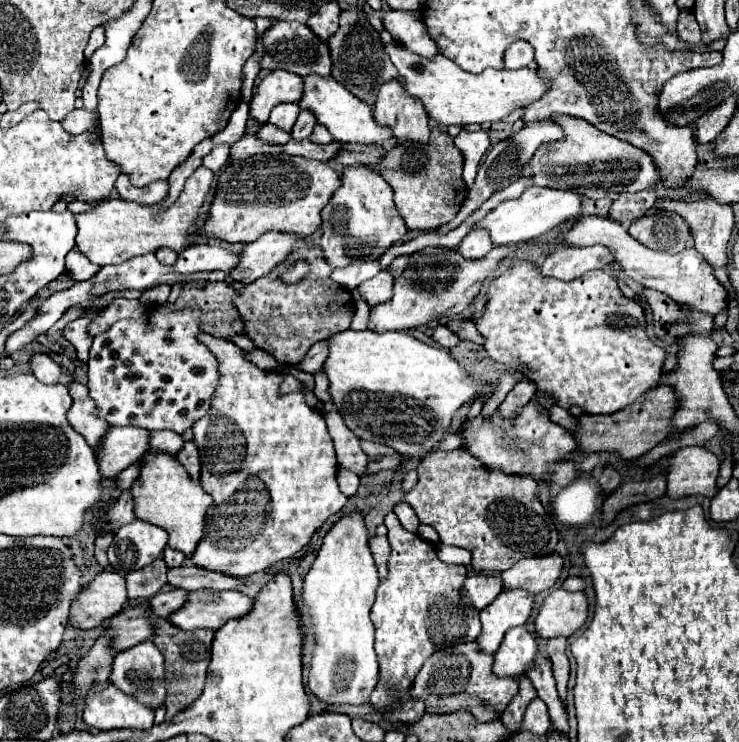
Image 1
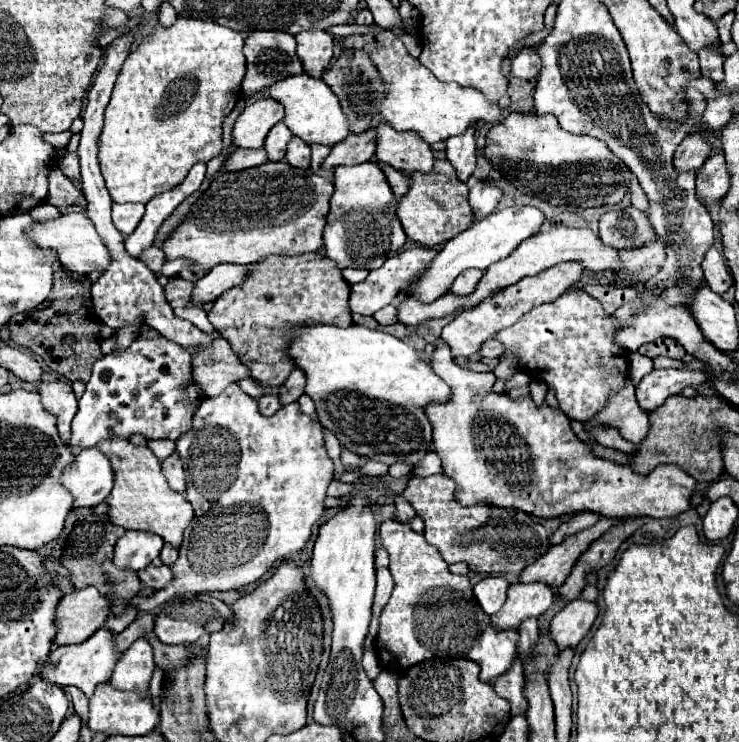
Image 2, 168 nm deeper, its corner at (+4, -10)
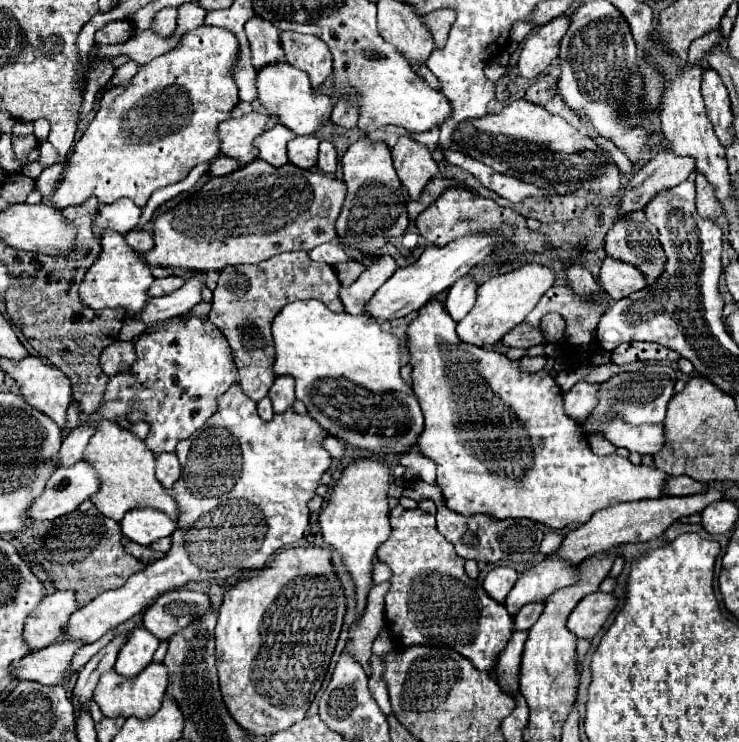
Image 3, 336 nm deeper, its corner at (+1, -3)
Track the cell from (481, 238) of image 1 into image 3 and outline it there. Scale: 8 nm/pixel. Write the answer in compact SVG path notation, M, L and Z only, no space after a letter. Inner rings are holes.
M463 275L449 289L445 307L447 307L447 313L453 317L453 321L463 319L469 313L469 309L475 305L477 287L479 287L479 283L475 281L473 275Z

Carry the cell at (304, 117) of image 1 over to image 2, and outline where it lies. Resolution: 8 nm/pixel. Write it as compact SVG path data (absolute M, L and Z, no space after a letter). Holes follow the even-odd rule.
M292 138L288 142L288 150L286 150L286 160L288 164L296 166L296 168L308 168L310 166L310 146L304 144L300 138Z

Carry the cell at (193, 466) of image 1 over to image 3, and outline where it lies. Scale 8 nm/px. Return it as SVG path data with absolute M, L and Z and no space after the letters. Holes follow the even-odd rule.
M161 453L157 457L157 479L163 483L165 489L171 489L179 477L181 477L181 467L177 455Z

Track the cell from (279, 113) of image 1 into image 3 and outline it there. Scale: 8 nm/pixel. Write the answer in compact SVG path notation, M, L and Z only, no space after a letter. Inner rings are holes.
M281 123L261 133L261 137L255 141L255 147L259 149L259 159L271 165L285 165L287 163L287 143L295 137L297 135Z

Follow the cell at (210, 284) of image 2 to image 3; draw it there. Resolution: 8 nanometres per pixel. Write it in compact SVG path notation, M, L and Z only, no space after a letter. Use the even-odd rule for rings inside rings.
M191 277L175 293L169 293L169 295L151 299L151 303L145 305L143 313L137 319L141 319L147 325L151 325L155 321L163 321L163 319L169 319L169 317L183 315L183 313L187 313L191 307L195 307L201 301L203 287L205 287L205 281L203 279Z

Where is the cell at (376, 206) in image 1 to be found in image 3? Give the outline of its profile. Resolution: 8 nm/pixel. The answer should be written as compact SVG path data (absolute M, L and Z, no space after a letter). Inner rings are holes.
M365 139L355 141L343 155L341 165L343 181L347 183L347 201L335 223L339 243L351 245L365 255L375 255L385 243L405 235L409 225L405 209L407 189L401 185L391 161L391 151L383 143L371 143Z

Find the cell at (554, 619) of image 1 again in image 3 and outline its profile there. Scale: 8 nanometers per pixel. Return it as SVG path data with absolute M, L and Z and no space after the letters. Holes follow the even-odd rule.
M591 593L583 597L567 617L567 629L579 639L593 639L609 613L615 609L615 597L611 593Z

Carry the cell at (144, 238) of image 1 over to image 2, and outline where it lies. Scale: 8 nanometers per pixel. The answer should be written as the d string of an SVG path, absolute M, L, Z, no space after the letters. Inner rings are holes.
M84 212L60 214L58 218L50 218L44 222L34 220L32 226L26 230L26 234L36 248L46 248L46 250L56 252L56 258L60 260L60 264L70 272L78 272L78 274L90 274L94 270L104 272L110 264L108 248L104 246L92 220L88 220L88 216Z

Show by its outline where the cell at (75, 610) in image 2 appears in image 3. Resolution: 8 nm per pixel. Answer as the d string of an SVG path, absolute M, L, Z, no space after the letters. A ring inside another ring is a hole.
M55 591L47 595L41 605L27 617L23 637L27 645L35 649L43 649L51 643L63 641L67 637L65 627L73 611L79 609L77 595L71 591Z

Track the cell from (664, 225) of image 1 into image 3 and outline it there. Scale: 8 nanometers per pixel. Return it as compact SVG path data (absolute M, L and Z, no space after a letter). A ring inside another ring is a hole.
M607 257L601 265L601 285L603 291L611 295L611 299L623 299L631 293L643 289L647 285L647 277L635 269L635 265L627 265L615 257Z

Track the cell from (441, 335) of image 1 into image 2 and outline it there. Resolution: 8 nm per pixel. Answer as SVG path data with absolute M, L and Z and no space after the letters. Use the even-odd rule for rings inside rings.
M564 262L564 264L556 264L548 270L542 270L536 276L528 276L528 278L492 294L490 298L482 300L480 304L468 306L466 310L462 310L450 324L444 326L440 338L444 342L448 342L452 356L468 358L468 356L476 354L486 340L492 340L500 330L512 326L522 314L530 312L532 308L536 308L544 302L554 302L558 296L562 296L566 290L570 290L580 280L582 270L584 270L584 266L578 262Z

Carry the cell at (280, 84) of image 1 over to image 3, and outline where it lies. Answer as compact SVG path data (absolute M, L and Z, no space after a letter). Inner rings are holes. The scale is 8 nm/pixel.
M251 111L239 119L231 117L219 125L221 153L241 161L243 165L257 157L253 141L267 129L271 129L279 119L271 113Z

